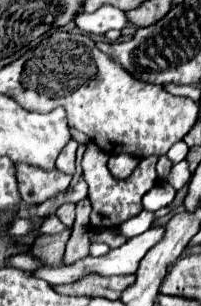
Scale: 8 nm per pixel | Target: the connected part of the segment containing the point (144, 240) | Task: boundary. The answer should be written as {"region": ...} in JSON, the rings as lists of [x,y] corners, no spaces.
{"region":[[[158,224],[158,226],[152,226],[148,228],[144,234],[138,234],[134,238],[128,238],[126,244],[122,244],[120,248],[114,248],[110,250],[106,256],[100,256],[100,258],[92,258],[92,256],[86,256],[70,266],[62,266],[62,268],[38,268],[34,270],[34,276],[36,278],[42,278],[46,280],[48,284],[70,284],[70,282],[76,282],[78,278],[86,276],[86,274],[102,274],[102,276],[112,276],[112,274],[134,274],[134,270],[138,268],[138,262],[144,258],[144,254],[156,246],[156,242],[162,240],[162,236],[166,234],[166,224]]]}

